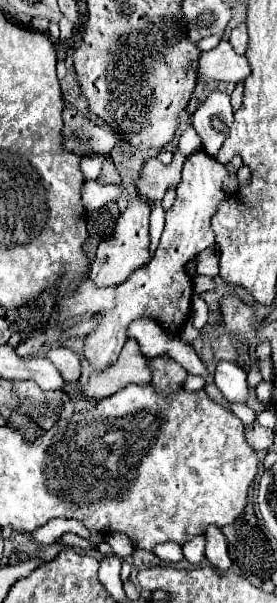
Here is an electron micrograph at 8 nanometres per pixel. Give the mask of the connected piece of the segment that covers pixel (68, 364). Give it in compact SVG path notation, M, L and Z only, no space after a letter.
M52 347L48 351L48 359L58 367L58 371L62 373L64 381L78 381L80 379L80 371L82 371L82 363L80 363L80 355L68 347Z

